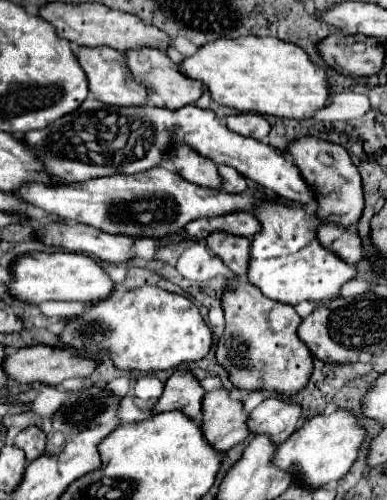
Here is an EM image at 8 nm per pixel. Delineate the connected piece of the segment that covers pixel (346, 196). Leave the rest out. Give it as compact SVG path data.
M313 136L293 142L289 146L289 154L293 156L305 182L311 186L311 190L315 190L315 200L319 206L315 214L321 218L321 222L335 226L355 226L363 212L363 190L361 176L349 154L341 146Z

